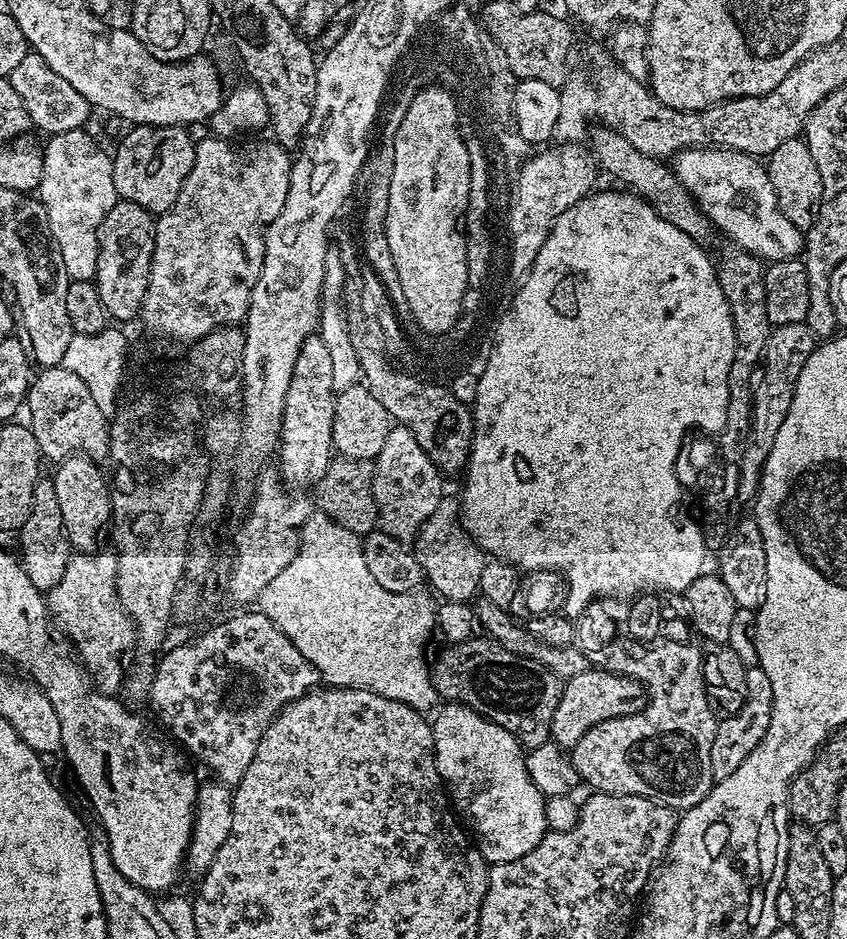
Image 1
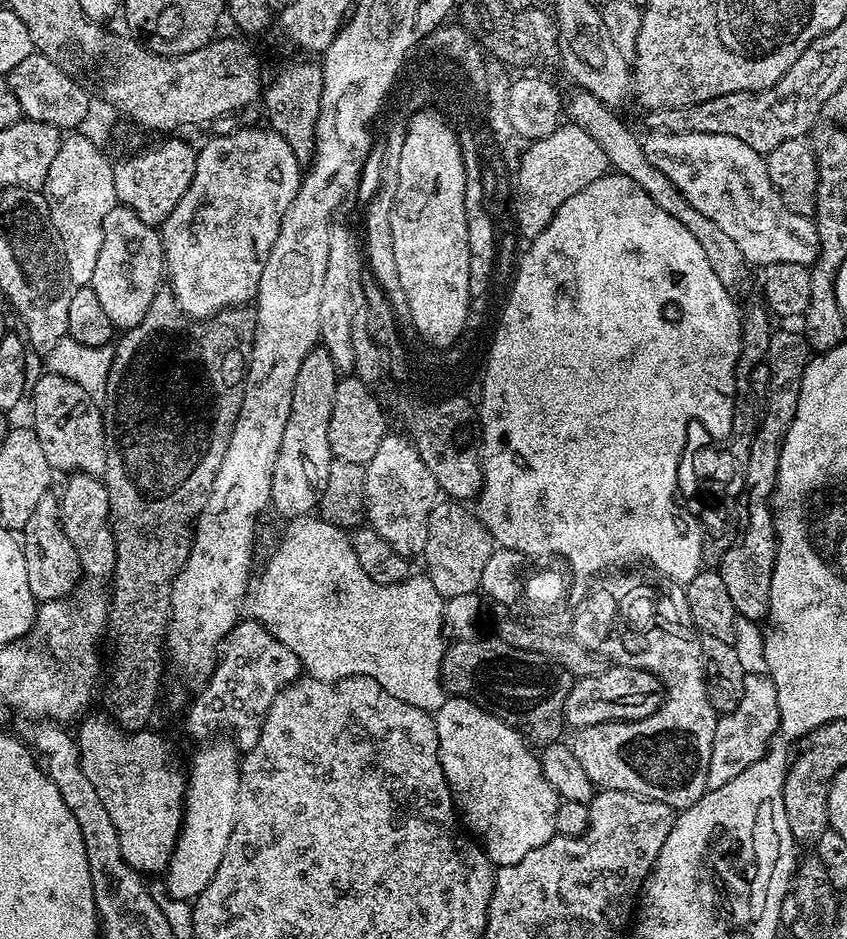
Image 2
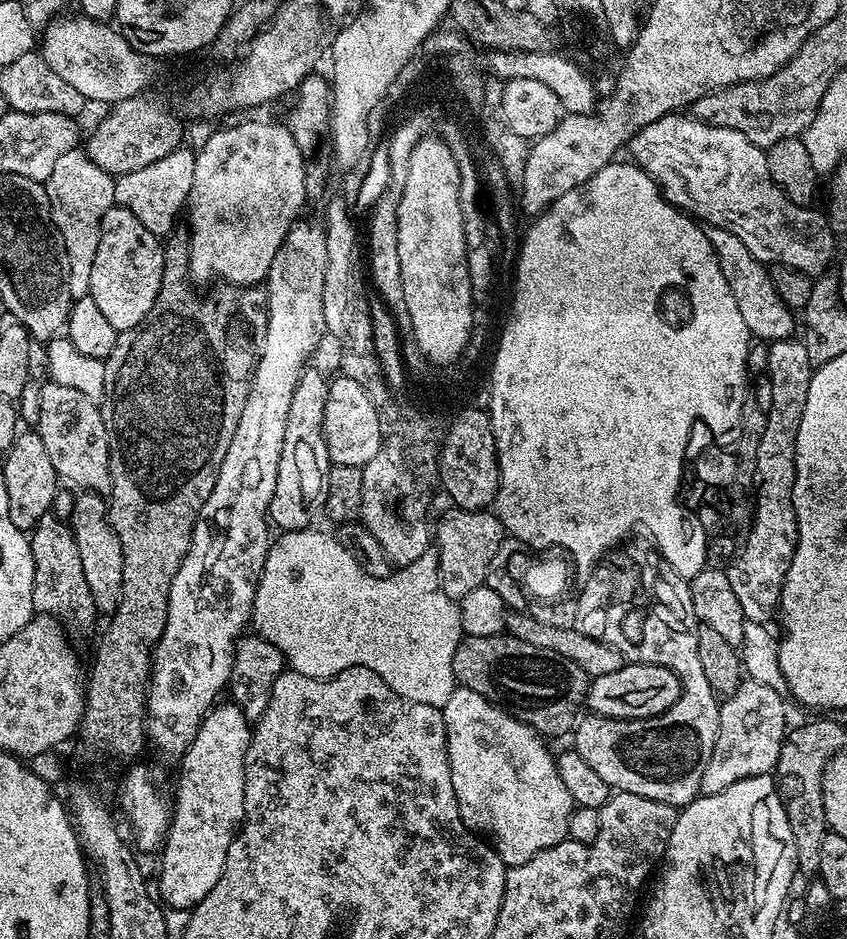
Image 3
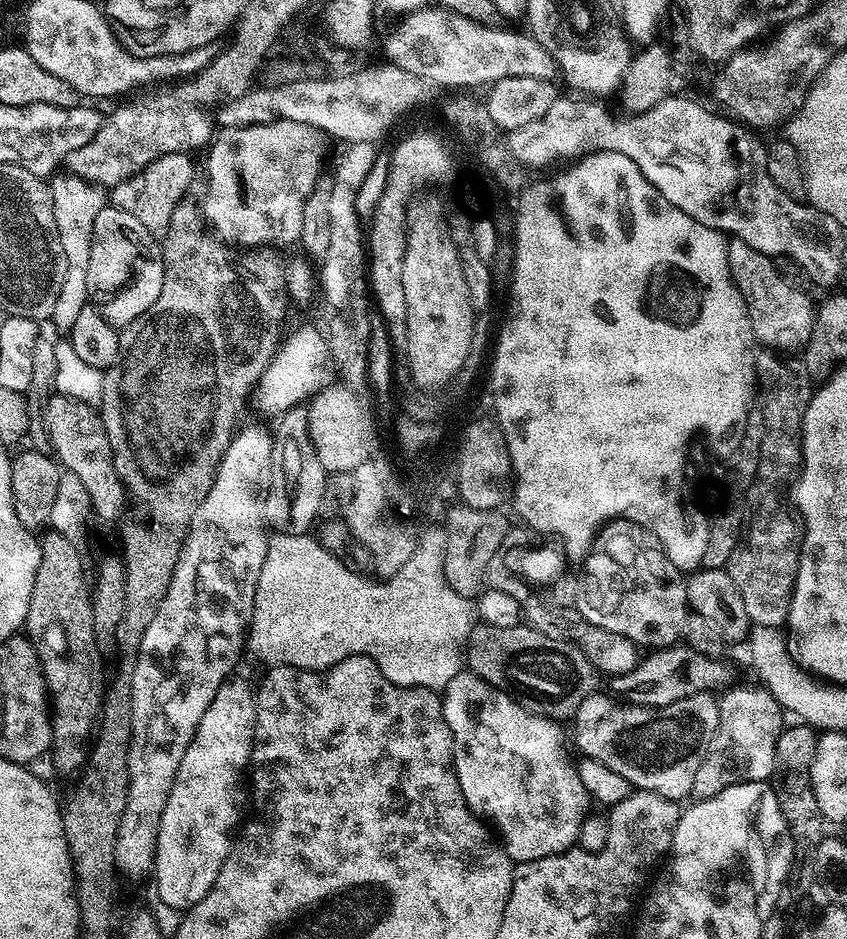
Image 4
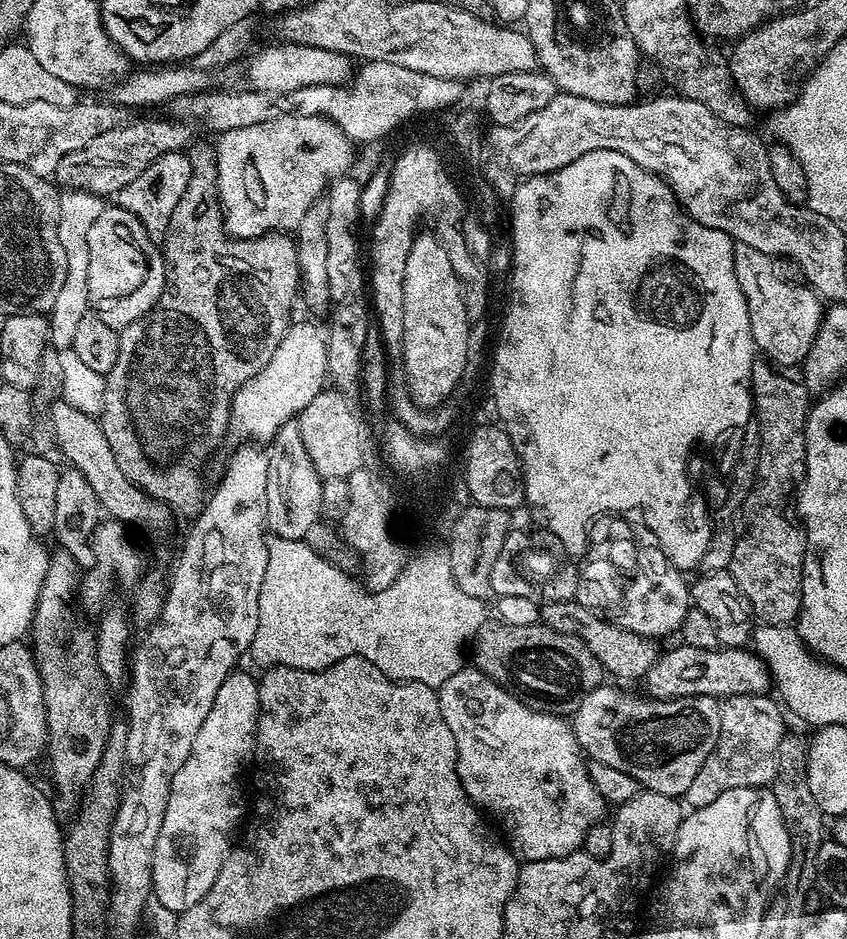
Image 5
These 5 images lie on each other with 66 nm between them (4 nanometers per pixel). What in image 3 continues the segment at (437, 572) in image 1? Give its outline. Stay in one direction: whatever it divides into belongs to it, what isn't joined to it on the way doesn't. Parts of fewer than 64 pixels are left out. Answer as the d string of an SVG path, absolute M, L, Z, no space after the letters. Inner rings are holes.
M455 506L449 507L449 512L434 524L434 551L438 558L438 570L440 571L440 585L446 595L453 598L461 598L476 587L485 585L484 579L490 568L490 562L494 562L494 554L498 554L498 546L506 538L504 527L496 517L495 511L466 510Z

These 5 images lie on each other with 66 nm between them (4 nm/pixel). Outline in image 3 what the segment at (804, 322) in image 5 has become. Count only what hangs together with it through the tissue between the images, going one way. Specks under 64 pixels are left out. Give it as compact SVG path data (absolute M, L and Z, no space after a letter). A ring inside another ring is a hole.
M709 227L707 234L714 246L718 266L722 266L726 286L730 286L730 294L734 294L734 302L738 302L738 311L741 312L742 322L746 322L749 333L760 342L789 339L793 335L794 312L782 302L778 290L774 290L774 282L766 265L761 260L754 259L750 250L746 250L746 246L742 246L741 240L734 238L730 230Z

